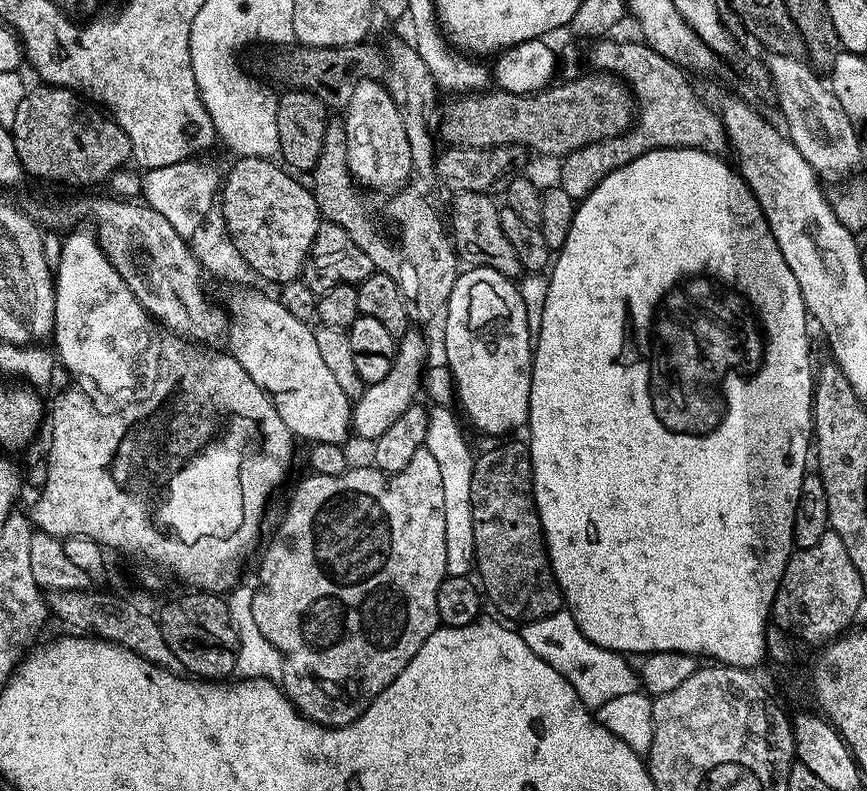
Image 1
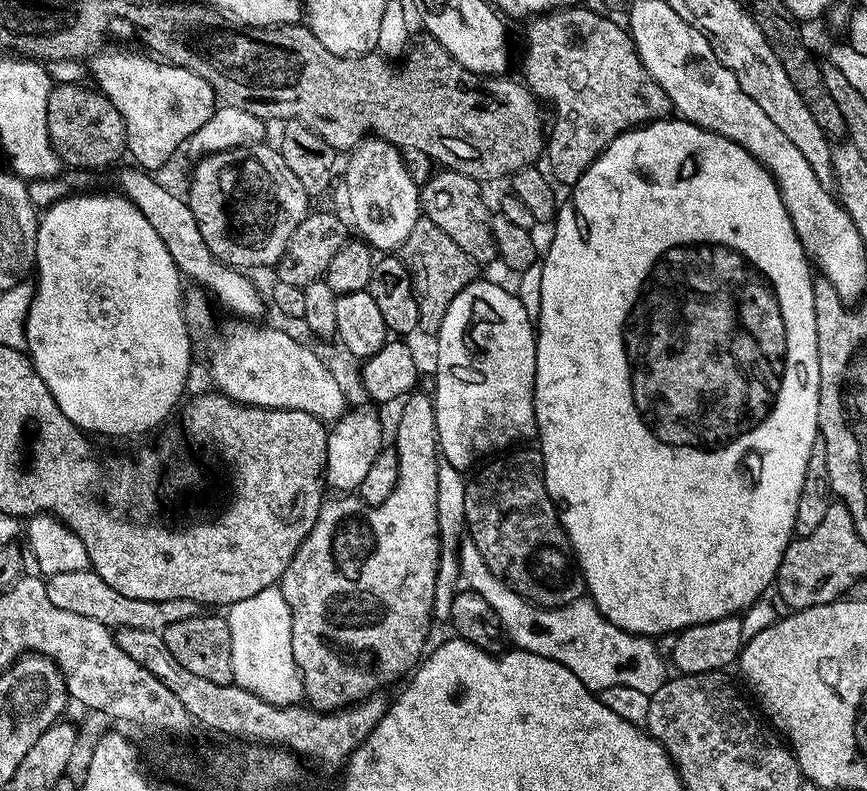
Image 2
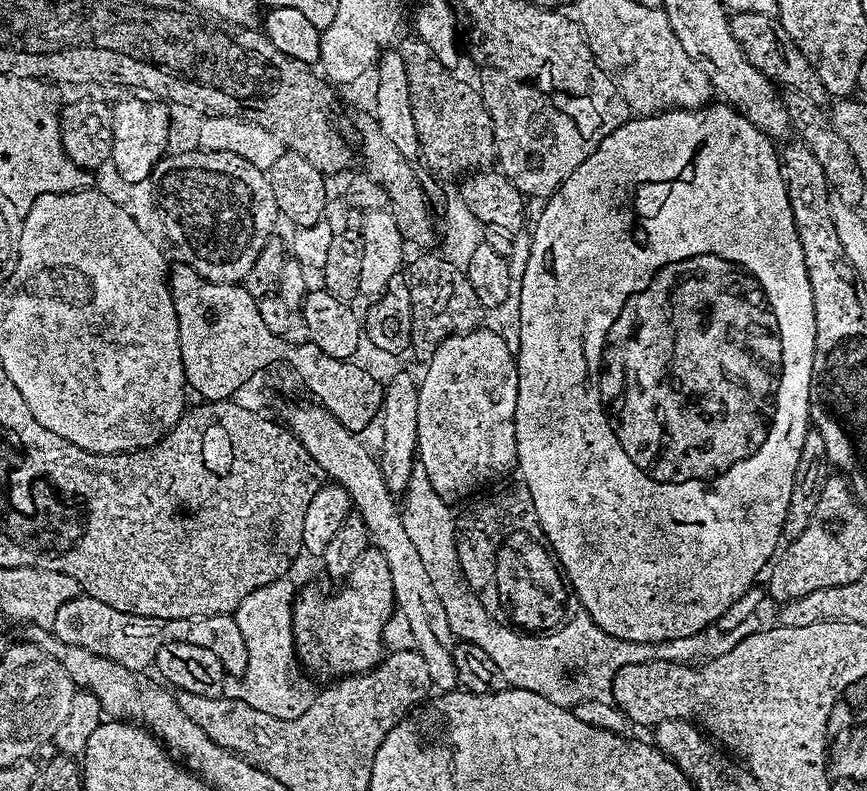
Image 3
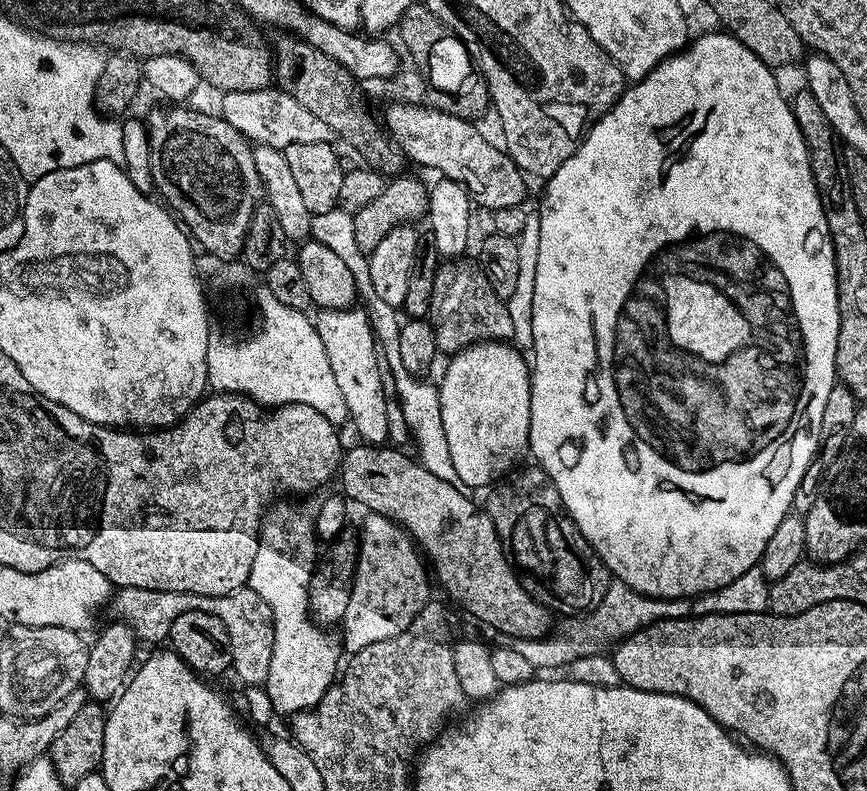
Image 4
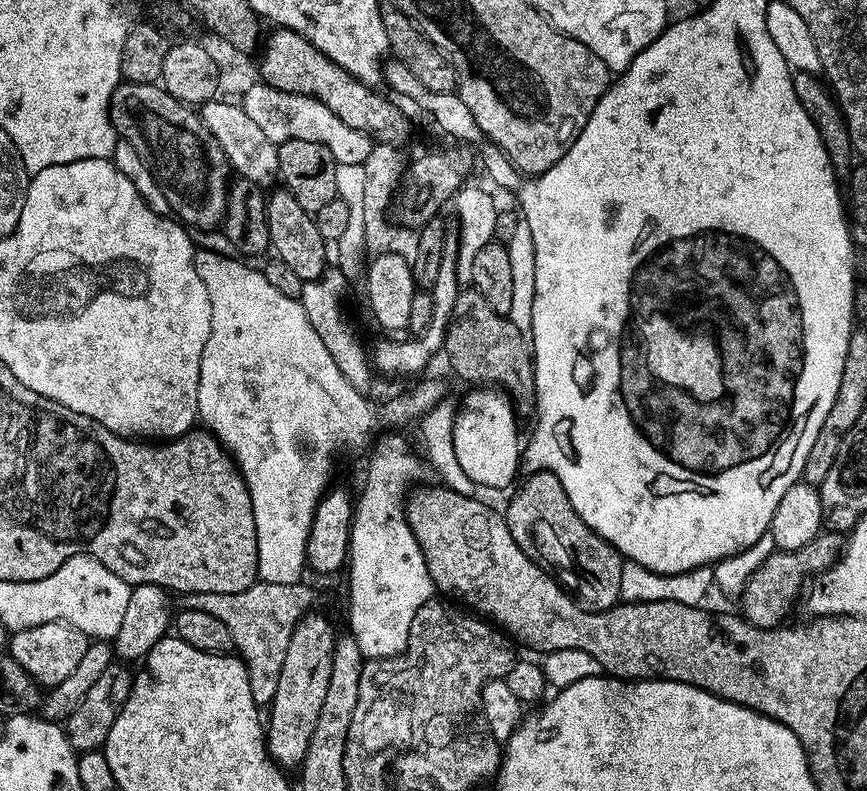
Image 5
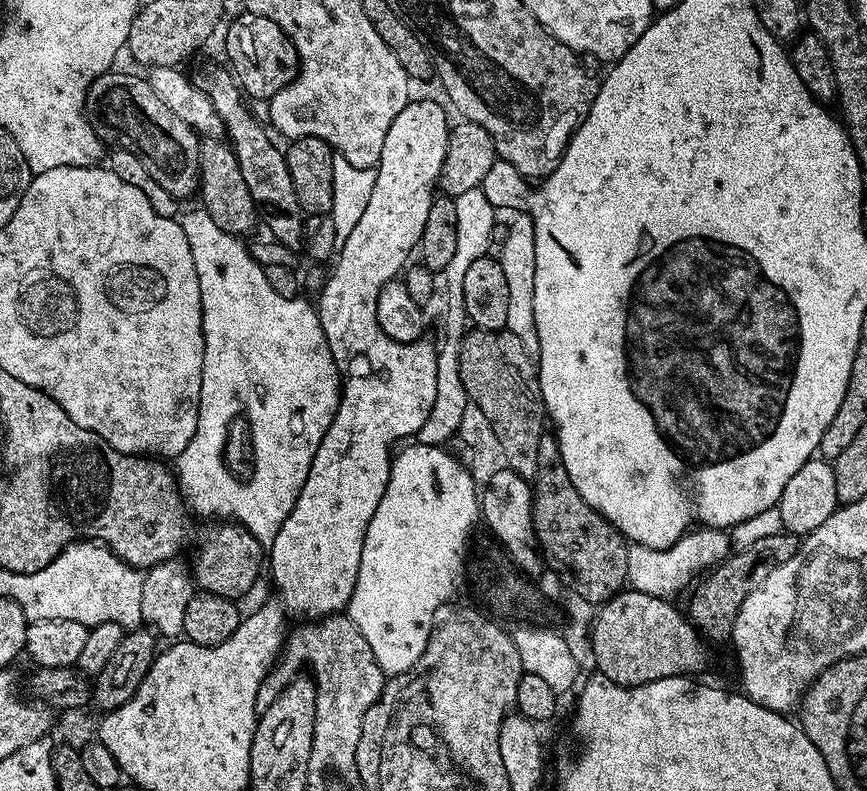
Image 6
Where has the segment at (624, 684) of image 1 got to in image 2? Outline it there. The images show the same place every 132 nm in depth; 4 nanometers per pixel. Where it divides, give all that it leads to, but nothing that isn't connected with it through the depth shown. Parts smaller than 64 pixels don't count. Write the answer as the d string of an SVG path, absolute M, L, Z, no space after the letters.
M467 538L459 541L460 579L471 591L477 592L498 614L500 626L505 637L513 640L513 645L522 646L523 651L539 652L542 658L550 658L554 662L563 663L574 678L589 686L607 686L609 684L628 684L634 690L642 690L649 694L656 692L662 683L660 676L660 652L653 641L646 636L635 636L621 628L613 628L612 623L603 616L591 599L581 598L573 604L563 604L560 608L541 608L524 600L514 589L508 588L482 562L482 554L478 554L478 546Z

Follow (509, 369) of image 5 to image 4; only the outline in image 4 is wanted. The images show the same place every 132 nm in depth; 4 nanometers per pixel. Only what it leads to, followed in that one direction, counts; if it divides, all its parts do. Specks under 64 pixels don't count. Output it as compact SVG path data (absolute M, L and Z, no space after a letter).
M460 258L455 262L444 262L436 269L434 278L434 294L430 302L430 310L427 319L432 326L434 342L437 353L455 354L461 352L463 348L469 348L471 344L478 344L482 340L503 340L511 341L514 334L514 321L510 318L510 310L507 303L494 294L494 286L489 282L488 275L485 274L479 263L468 261L468 258Z

